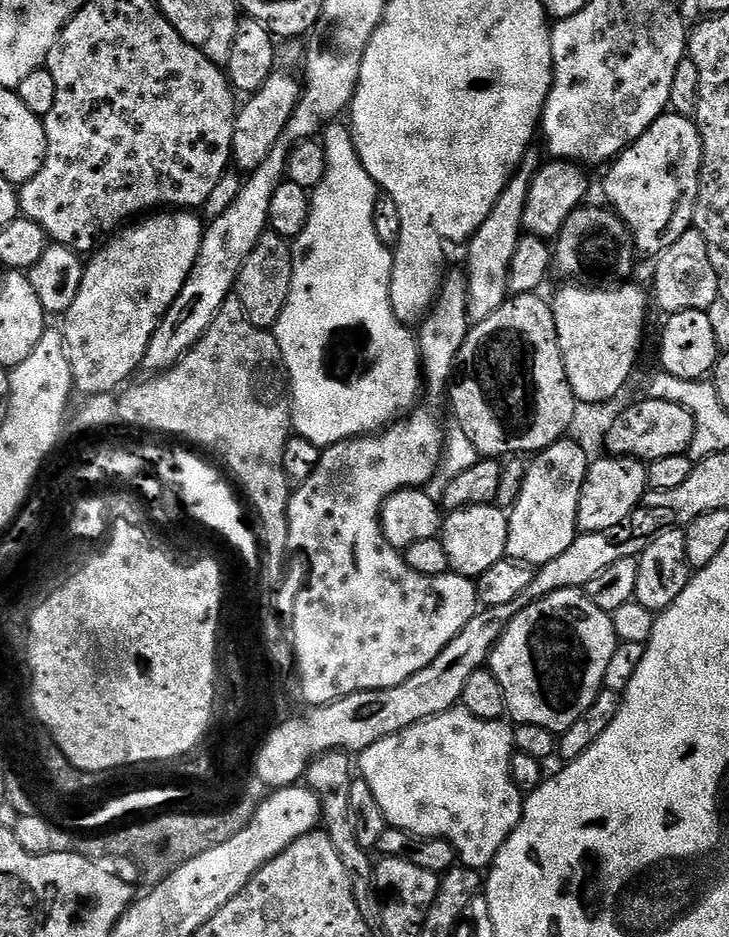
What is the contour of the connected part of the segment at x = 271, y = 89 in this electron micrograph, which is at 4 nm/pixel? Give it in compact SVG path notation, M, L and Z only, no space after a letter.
M273 70L270 78L262 82L257 92L251 93L248 100L239 105L234 122L234 138L232 139L232 164L241 173L250 174L266 160L266 154L280 141L286 130L286 122L290 114L294 114L296 101L299 100L302 84L299 79L287 76L281 70Z

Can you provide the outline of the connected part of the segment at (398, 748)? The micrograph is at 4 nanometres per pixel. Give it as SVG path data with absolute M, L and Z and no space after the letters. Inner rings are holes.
M457 706L365 748L358 756L358 772L366 786L374 790L389 826L428 840L442 838L454 846L456 859L463 867L487 870L524 813L525 797L513 782L510 770L512 753L516 751L512 729L513 725L504 720L474 718L470 710Z

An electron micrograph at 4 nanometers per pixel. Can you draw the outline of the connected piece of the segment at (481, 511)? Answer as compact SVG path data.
M497 504L462 506L443 517L439 540L446 546L449 569L457 576L479 578L494 566L494 562L505 559L508 537L508 512Z

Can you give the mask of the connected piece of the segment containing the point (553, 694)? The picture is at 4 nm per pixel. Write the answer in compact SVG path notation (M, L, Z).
M571 588L570 590L558 590L546 598L535 600L533 604L523 608L523 610L508 623L508 629L500 635L499 642L492 648L487 667L492 669L494 678L498 678L498 682L502 686L502 694L506 694L507 715L509 717L513 716L511 719L515 721L516 724L542 726L546 730L559 734L570 730L570 726L574 726L574 722L578 722L578 718L582 718L582 714L586 714L588 707L594 703L594 698L598 698L598 694L604 688L606 665L610 663L610 658L614 654L617 643L616 631L614 630L614 622L612 621L611 615L601 610L598 606L594 606L594 602L588 597L585 589Z

